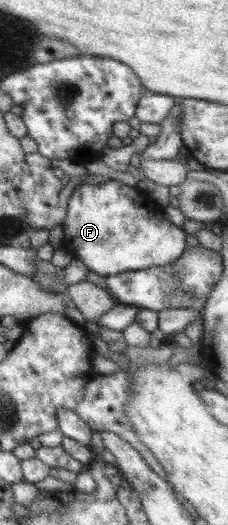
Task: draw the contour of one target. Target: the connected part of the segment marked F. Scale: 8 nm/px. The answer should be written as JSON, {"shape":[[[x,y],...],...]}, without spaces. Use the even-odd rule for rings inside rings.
{"shape":[[[113,179],[105,183],[76,185],[68,196],[61,227],[66,252],[82,261],[90,271],[104,277],[170,265],[187,247],[185,231],[164,217],[163,207],[149,200],[140,189]]]}

